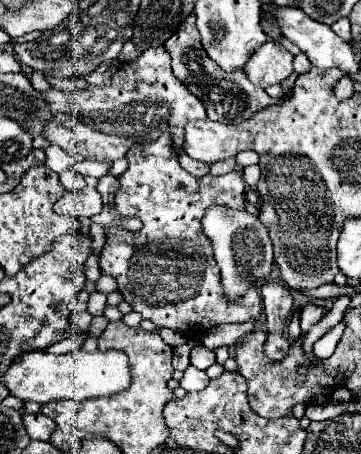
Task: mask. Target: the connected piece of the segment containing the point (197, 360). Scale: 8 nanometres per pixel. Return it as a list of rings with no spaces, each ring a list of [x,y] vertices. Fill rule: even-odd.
[[[199,346],[199,348],[193,348],[191,350],[191,364],[199,370],[207,370],[211,364],[215,362],[215,352],[205,348],[205,346]]]

